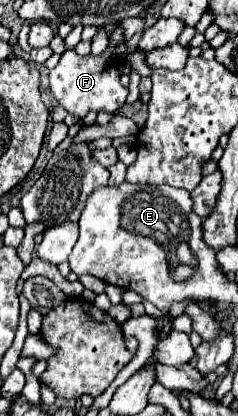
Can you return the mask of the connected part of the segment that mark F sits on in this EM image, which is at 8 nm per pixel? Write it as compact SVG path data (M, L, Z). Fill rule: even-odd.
M116 26L116 30L110 32L108 48L102 54L78 56L74 50L66 50L62 54L58 66L50 70L50 74L48 74L50 90L52 90L54 98L60 102L60 106L64 106L72 116L84 118L90 110L94 110L94 112L104 110L104 112L116 114L118 108L124 106L128 88L124 88L120 84L120 62L118 62L118 54L116 54L116 48L120 44L124 44L124 30L120 26Z

